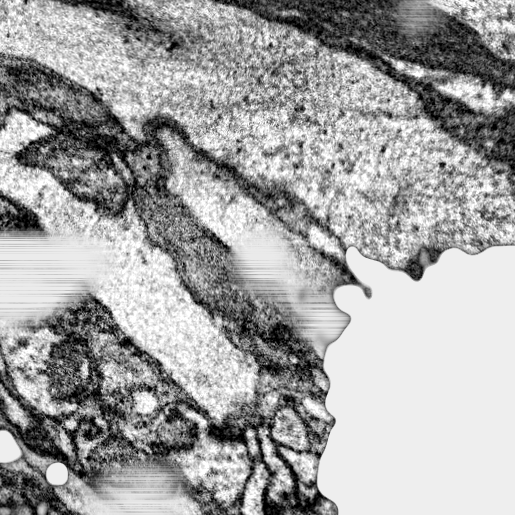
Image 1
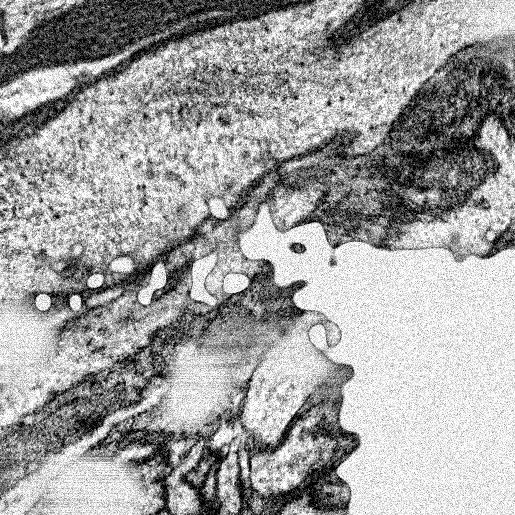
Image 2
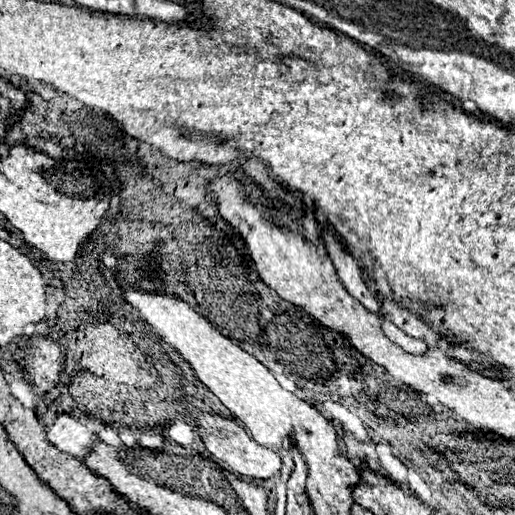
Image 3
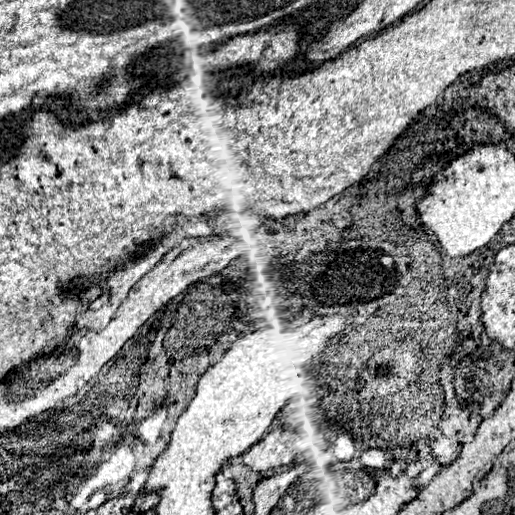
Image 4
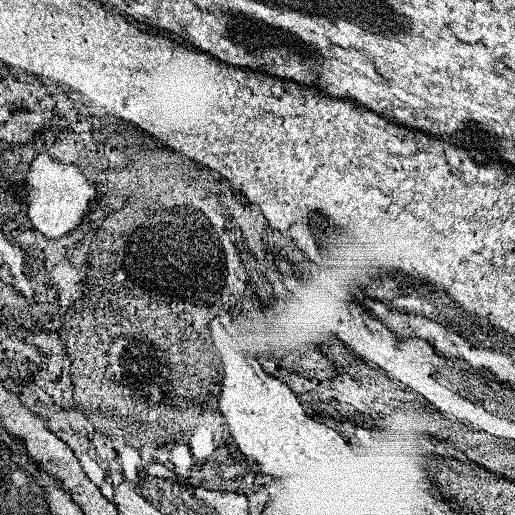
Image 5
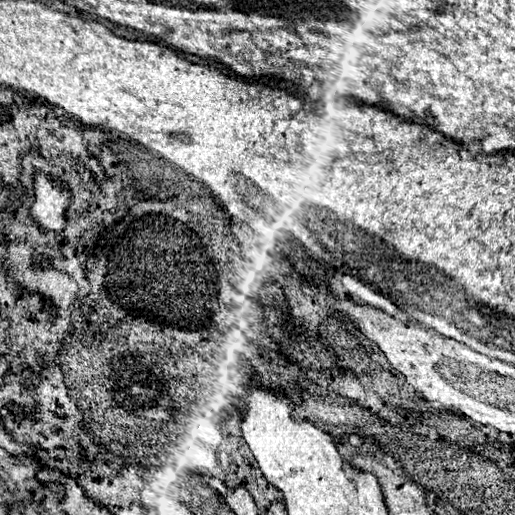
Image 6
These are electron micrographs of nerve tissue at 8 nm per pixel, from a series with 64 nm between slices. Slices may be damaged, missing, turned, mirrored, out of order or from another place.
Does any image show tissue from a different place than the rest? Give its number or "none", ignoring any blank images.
none

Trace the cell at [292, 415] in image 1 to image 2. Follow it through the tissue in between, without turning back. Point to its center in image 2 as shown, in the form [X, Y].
[222, 437]

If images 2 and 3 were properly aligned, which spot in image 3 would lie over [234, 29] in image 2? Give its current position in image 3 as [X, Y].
[287, 14]

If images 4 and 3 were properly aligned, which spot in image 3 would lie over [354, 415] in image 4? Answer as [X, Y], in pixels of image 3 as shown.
[170, 407]

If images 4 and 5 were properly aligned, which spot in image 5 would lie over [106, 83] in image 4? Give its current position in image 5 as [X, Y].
[396, 93]

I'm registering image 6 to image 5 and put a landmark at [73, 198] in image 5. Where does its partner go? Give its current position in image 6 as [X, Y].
[68, 202]

